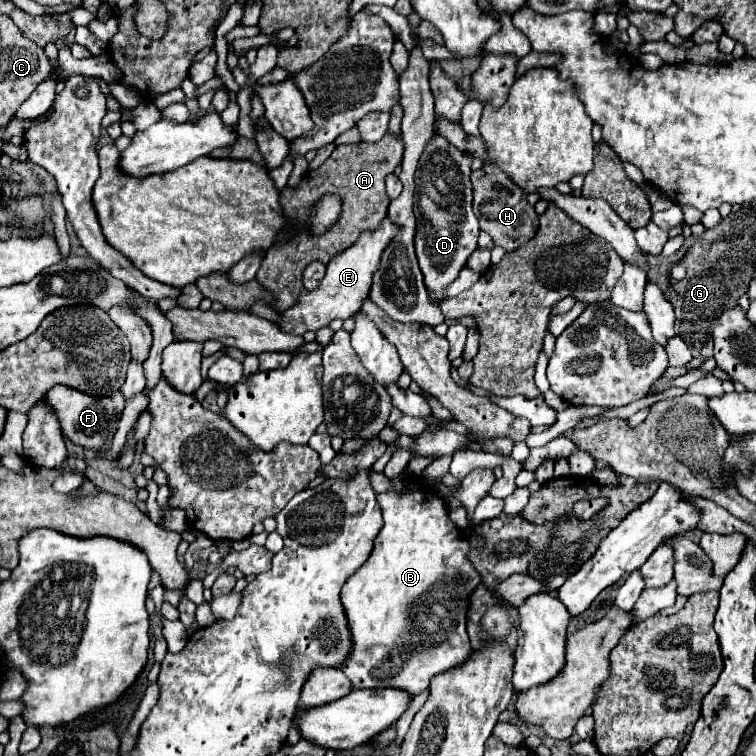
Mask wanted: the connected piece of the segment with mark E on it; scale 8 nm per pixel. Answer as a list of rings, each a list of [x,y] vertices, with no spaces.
[[[389,216],[381,220],[379,228],[375,228],[375,230],[363,230],[359,234],[359,238],[355,240],[355,244],[351,244],[347,250],[343,250],[335,258],[331,258],[331,262],[327,264],[327,274],[325,274],[323,282],[319,284],[319,288],[313,290],[313,292],[305,290],[299,296],[299,304],[293,306],[293,308],[289,308],[289,310],[285,310],[281,314],[279,326],[287,334],[299,334],[299,336],[303,336],[307,330],[319,330],[319,328],[327,326],[335,318],[347,320],[353,312],[357,312],[361,308],[363,298],[369,296],[371,278],[379,270],[381,254],[385,252],[385,248],[393,242],[393,238],[399,232],[401,232],[401,228],[395,222],[391,222]]]

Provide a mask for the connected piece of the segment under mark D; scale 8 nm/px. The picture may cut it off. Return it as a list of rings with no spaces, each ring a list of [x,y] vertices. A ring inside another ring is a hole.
[[[435,134],[435,138],[427,144],[427,150],[423,152],[423,158],[419,160],[419,166],[417,166],[417,172],[415,172],[415,218],[419,216],[419,222],[417,222],[417,232],[415,232],[415,252],[417,252],[417,260],[419,260],[419,266],[421,266],[421,272],[425,276],[425,284],[427,288],[435,290],[435,300],[433,302],[439,302],[443,300],[443,294],[441,290],[451,284],[461,268],[467,264],[469,256],[475,252],[477,248],[477,236],[479,236],[479,220],[477,216],[473,214],[473,208],[471,208],[471,158],[467,158],[467,154],[455,150],[455,146],[451,146],[449,142],[445,142],[445,138],[439,138]]]

